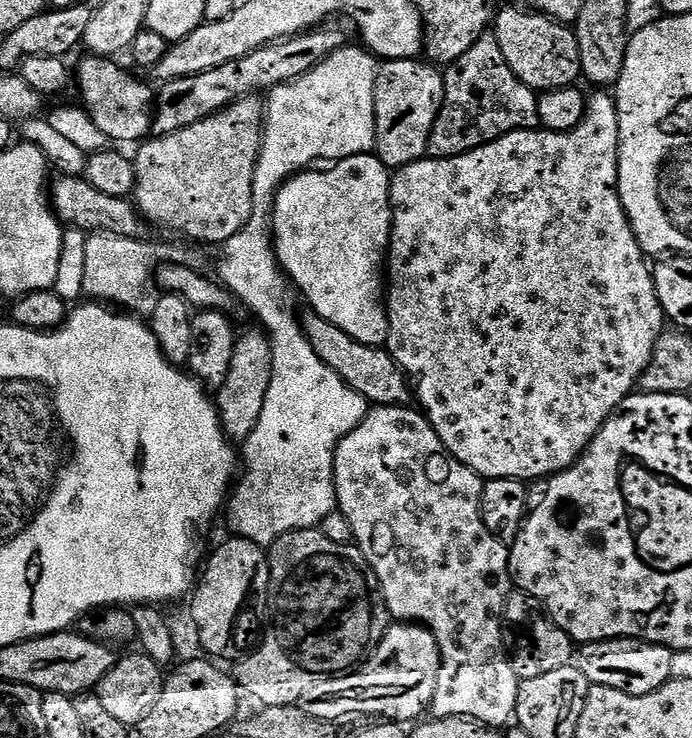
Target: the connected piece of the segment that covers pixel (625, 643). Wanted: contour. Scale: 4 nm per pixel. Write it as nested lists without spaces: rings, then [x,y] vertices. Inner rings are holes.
[[[625,638],[583,645],[578,652],[578,667],[582,674],[586,674],[589,685],[601,684],[622,690],[631,696],[641,696],[658,690],[673,679],[672,659],[674,653],[670,648],[664,648],[660,644],[647,644],[645,640]]]

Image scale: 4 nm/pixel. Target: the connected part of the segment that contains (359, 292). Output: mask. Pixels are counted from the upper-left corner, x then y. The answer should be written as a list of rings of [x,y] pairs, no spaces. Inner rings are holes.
[[[374,154],[347,156],[325,168],[328,168],[325,172],[297,172],[276,191],[270,221],[276,260],[295,291],[308,299],[307,307],[311,311],[318,313],[326,322],[338,324],[355,340],[364,340],[372,308],[382,304],[382,265],[392,236],[390,169]]]

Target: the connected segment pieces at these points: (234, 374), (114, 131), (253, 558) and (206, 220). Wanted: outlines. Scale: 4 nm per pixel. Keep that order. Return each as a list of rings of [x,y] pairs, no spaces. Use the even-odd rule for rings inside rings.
[[[263,331],[248,332],[237,339],[234,346],[234,358],[230,358],[230,374],[226,374],[226,382],[215,393],[214,403],[220,414],[220,425],[224,433],[233,442],[242,442],[258,426],[258,418],[262,418],[262,402],[266,402],[266,390],[270,390],[272,377],[272,342]]]
[[[85,55],[85,60],[74,68],[74,80],[80,83],[83,107],[90,114],[94,126],[102,130],[117,145],[143,141],[151,133],[154,115],[154,92],[140,80],[116,65],[117,61],[102,56]]]
[[[228,538],[228,541],[209,558],[208,565],[205,568],[203,565],[190,601],[192,600],[192,620],[196,623],[200,644],[209,652],[209,657],[222,658],[222,648],[233,647],[232,627],[235,626],[236,619],[240,620],[242,616],[238,604],[244,604],[242,596],[247,596],[244,592],[246,584],[252,578],[254,570],[260,570],[262,562],[268,562],[268,553],[261,545],[249,540]]]
[[[256,98],[236,100],[212,116],[194,122],[194,126],[186,126],[169,136],[145,139],[135,149],[134,204],[149,225],[157,224],[168,232],[177,232],[177,237],[187,238],[204,246],[223,245],[224,241],[244,229],[252,213],[254,170],[260,157],[260,141],[264,139],[266,111],[261,101],[259,104],[252,99]]]

